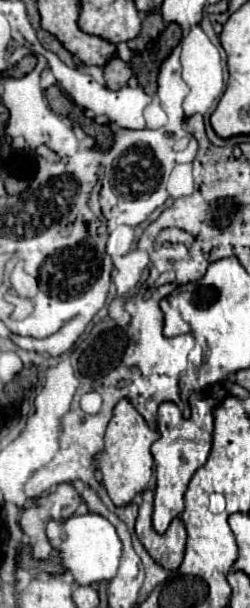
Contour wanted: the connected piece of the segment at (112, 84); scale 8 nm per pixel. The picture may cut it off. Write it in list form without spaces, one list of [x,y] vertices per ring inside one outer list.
[[[112,57],[104,67],[104,77],[106,77],[106,87],[112,91],[118,91],[124,85],[128,85],[132,77],[132,69],[120,57]]]

